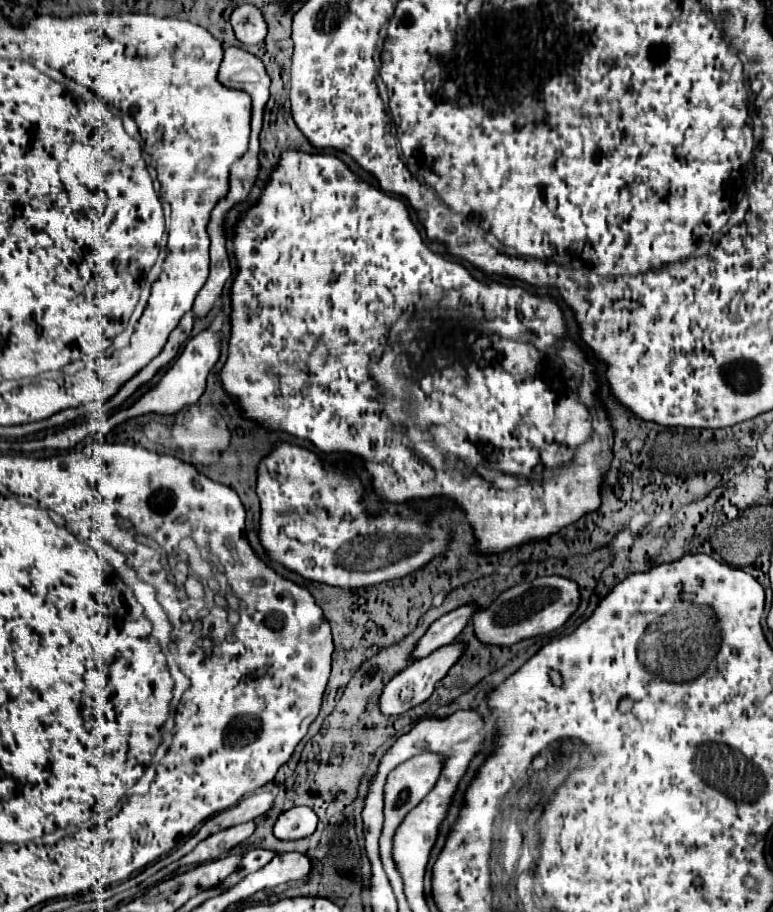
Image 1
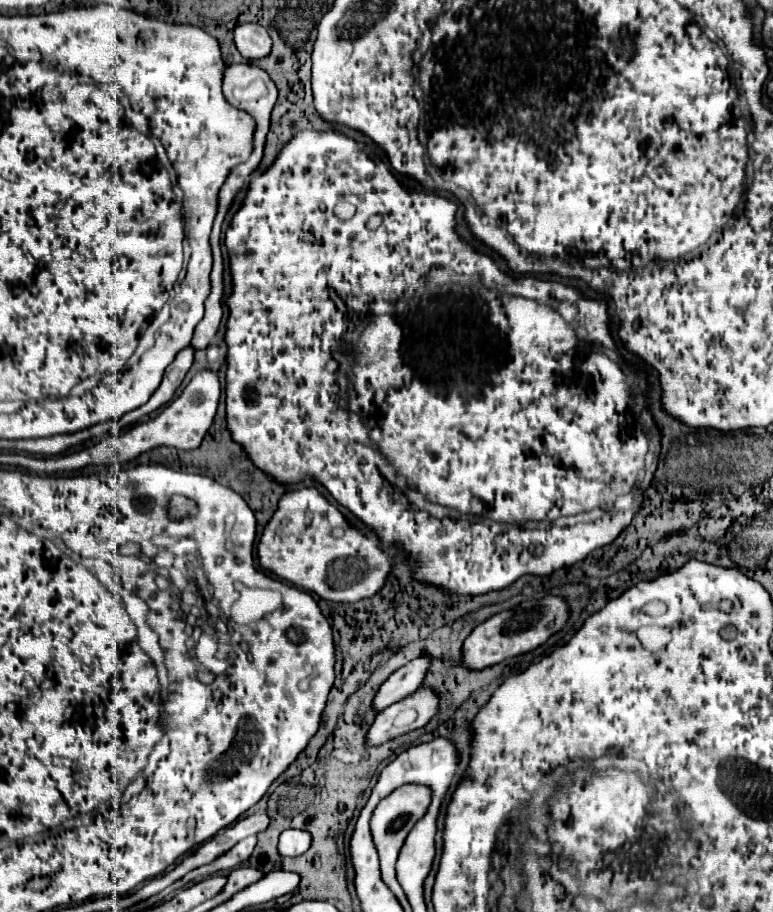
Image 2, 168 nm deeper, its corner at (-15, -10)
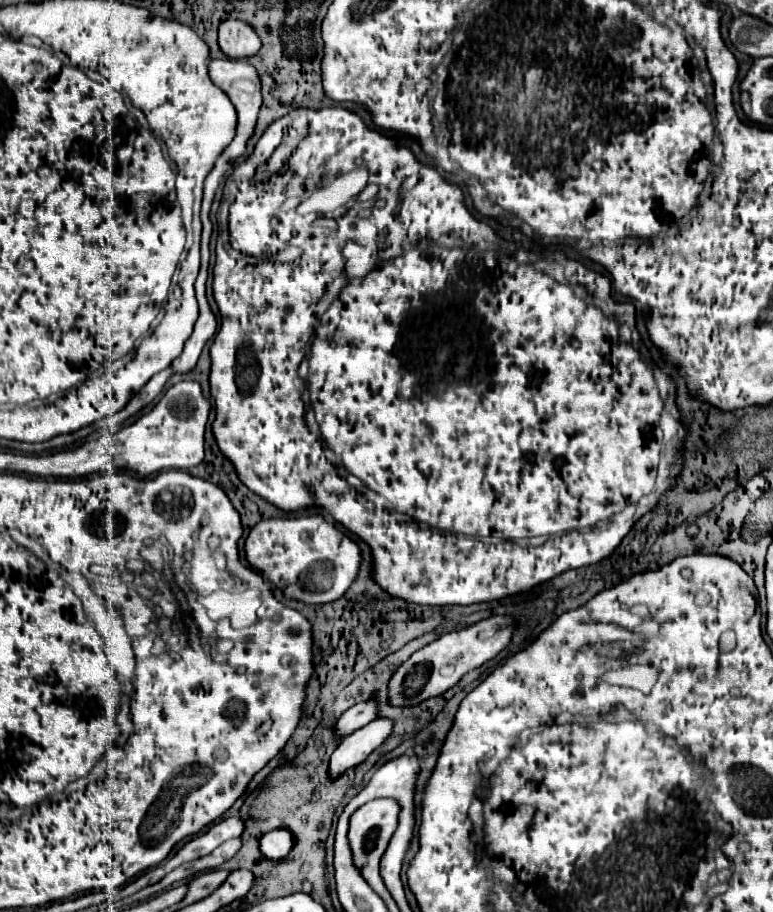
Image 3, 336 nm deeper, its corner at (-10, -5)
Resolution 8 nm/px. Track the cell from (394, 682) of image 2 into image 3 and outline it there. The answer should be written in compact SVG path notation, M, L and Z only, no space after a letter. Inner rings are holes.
M367 699L367 701L359 701L355 703L351 709L347 709L339 719L337 719L337 733L347 737L351 735L355 729L365 727L369 721L373 721L379 715L379 703L377 699Z

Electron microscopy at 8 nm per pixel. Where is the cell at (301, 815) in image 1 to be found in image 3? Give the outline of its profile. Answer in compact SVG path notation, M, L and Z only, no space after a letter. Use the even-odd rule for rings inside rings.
M273 829L261 837L261 853L267 859L281 861L283 857L289 855L291 847L293 847L293 837L287 829Z

